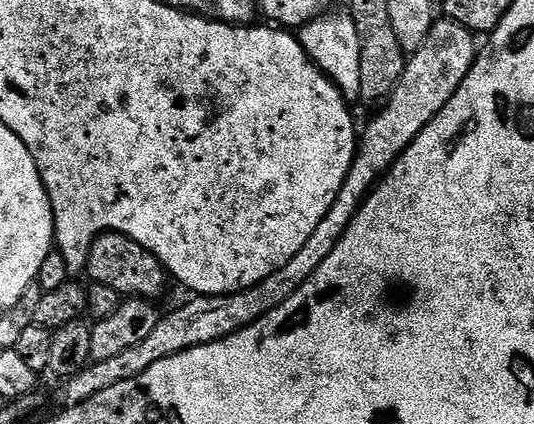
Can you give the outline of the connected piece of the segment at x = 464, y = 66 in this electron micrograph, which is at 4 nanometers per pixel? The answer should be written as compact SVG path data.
M446 18L436 19L425 42L421 42L417 51L410 53L405 70L387 103L372 115L376 116L368 122L364 132L362 129L351 169L341 186L341 194L337 194L333 206L329 206L329 214L321 218L317 230L313 230L313 238L309 238L309 242L305 242L305 246L301 246L301 250L297 250L297 254L293 254L293 258L281 270L275 271L257 286L235 292L233 295L195 296L183 306L169 313L165 312L160 317L156 329L145 341L117 354L114 358L94 361L77 375L70 377L64 383L64 405L75 407L83 404L102 390L115 386L117 382L125 382L137 374L144 373L154 362L192 349L193 346L223 340L224 337L238 332L240 328L247 328L261 317L267 316L291 298L316 272L321 262L325 262L325 258L333 254L333 246L341 242L351 219L358 214L359 207L387 169L415 141L417 134L421 134L421 130L425 130L425 126L429 126L429 122L433 122L433 118L441 114L445 102L449 102L449 98L453 98L456 90L463 85L477 59L475 40L476 37L465 26Z

